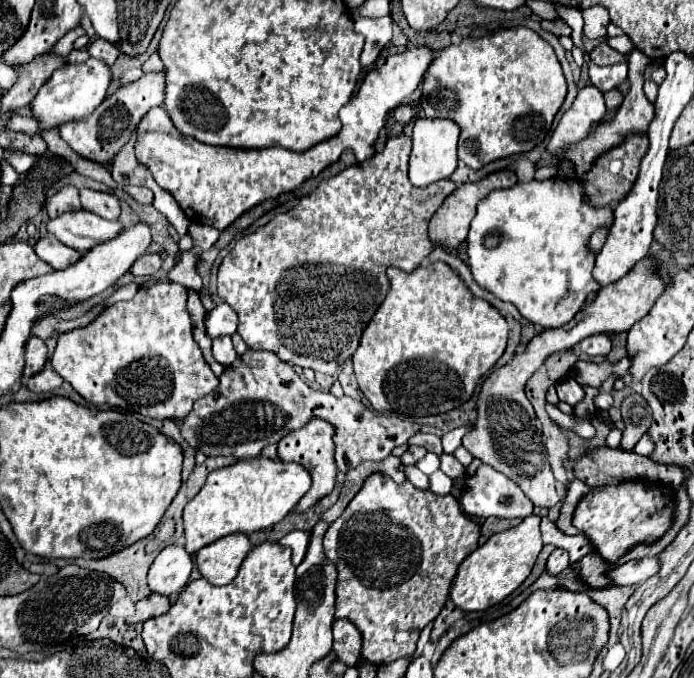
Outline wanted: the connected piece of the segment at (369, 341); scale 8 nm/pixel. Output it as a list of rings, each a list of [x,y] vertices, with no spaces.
[[[446,263],[418,265],[406,273],[396,267],[386,271],[390,291],[372,321],[364,329],[360,345],[352,355],[354,375],[360,391],[376,411],[396,413],[400,417],[440,415],[466,403],[478,381],[496,365],[506,349],[508,323],[488,301],[476,299]]]

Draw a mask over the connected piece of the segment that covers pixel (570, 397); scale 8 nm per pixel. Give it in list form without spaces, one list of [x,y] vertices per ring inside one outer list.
[[[566,377],[564,381],[560,381],[560,383],[556,385],[556,391],[558,391],[560,401],[566,401],[566,403],[570,403],[570,405],[576,405],[576,403],[582,401],[582,397],[584,397],[584,391],[582,391],[582,387],[576,383],[574,377]]]

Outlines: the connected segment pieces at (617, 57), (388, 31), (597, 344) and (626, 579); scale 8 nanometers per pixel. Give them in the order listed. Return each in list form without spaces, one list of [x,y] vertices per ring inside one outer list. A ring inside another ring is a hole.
[[[600,43],[598,47],[592,49],[590,59],[592,59],[596,65],[614,65],[614,63],[622,61],[624,55],[618,53],[618,51],[614,51],[614,49],[610,49],[606,43]]]
[[[390,15],[386,17],[358,17],[354,23],[354,31],[366,37],[362,55],[360,55],[360,63],[362,67],[372,67],[372,63],[376,63],[380,51],[388,45],[388,41],[392,39],[392,19]]]
[[[592,335],[588,339],[584,339],[580,343],[582,353],[586,353],[588,357],[596,357],[596,355],[608,355],[612,347],[612,339],[608,335]]]
[[[644,557],[634,559],[624,565],[618,565],[614,569],[608,569],[604,575],[612,581],[612,585],[640,585],[648,577],[652,577],[660,569],[660,563],[656,557]]]

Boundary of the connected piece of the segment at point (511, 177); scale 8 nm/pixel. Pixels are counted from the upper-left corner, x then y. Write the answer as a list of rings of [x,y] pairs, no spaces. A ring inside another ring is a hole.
[[[494,171],[490,175],[486,175],[482,181],[474,181],[474,183],[464,183],[460,185],[436,211],[436,215],[430,219],[430,235],[434,243],[440,243],[442,247],[458,247],[466,235],[468,235],[468,227],[470,221],[476,215],[476,205],[480,199],[484,199],[494,187],[512,187],[514,183],[518,183],[516,173],[512,171]]]

